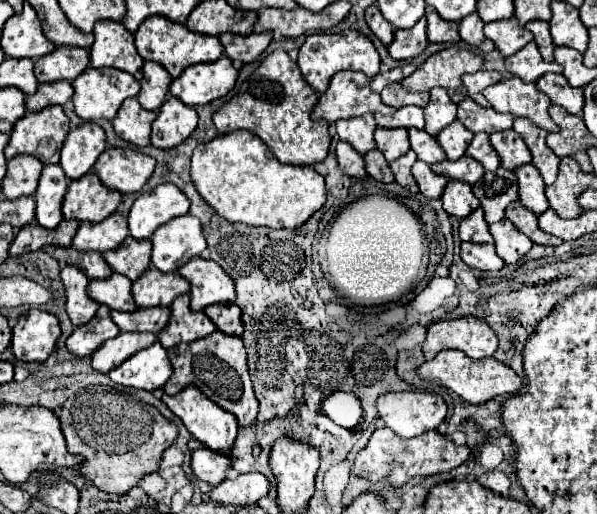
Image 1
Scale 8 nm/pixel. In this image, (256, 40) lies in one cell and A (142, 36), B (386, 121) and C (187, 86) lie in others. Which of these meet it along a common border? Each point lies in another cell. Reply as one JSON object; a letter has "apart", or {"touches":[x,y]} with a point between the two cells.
{"A":{"touches":[221,44]},"B":"apart","C":{"touches":[228,56]}}

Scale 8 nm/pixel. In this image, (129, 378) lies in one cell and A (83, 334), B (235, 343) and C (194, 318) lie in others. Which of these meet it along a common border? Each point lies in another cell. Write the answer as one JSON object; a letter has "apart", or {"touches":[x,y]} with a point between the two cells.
{"A":"apart","B":{"touches":[171,366]},"C":{"touches":[161,345]}}

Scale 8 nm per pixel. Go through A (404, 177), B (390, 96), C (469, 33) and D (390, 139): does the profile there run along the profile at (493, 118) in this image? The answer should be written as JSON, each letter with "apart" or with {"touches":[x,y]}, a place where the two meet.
{"A":"apart","B":"apart","C":"apart","D":"apart"}

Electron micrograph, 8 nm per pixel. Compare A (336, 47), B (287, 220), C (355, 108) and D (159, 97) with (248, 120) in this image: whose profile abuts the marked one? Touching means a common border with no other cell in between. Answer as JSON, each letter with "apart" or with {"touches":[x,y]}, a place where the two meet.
{"A":{"touches":[305,79]},"B":{"touches":[267,146]},"C":{"touches":[313,109]},"D":"apart"}

